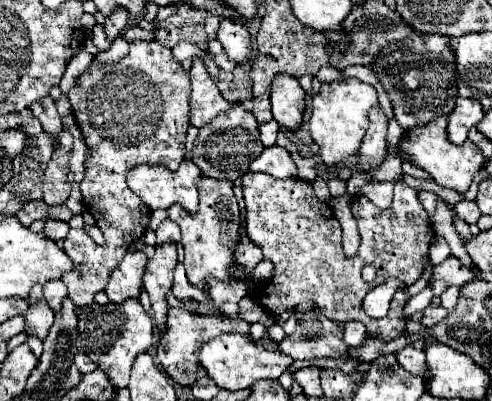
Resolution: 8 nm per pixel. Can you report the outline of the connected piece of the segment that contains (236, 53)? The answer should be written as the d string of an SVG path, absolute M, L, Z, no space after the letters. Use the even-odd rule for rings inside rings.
M223 19L215 39L225 47L229 59L233 59L235 63L245 63L251 59L251 37L241 23Z

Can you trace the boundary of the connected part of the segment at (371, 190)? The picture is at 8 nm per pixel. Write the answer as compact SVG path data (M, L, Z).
M371 181L371 183L367 183L367 185L361 189L361 193L363 193L367 199L371 199L379 209L389 209L391 203L393 203L393 190L393 182Z

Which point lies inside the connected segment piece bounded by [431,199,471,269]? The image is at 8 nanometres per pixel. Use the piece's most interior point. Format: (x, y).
(442, 221)

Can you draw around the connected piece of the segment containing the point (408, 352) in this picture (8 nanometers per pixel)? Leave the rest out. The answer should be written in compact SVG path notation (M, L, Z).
M407 343L407 347L397 353L397 361L399 361L401 367L405 367L407 371L411 371L411 373L415 373L415 375L427 377L427 371L425 371L425 353L419 351L419 349L415 349L411 343Z

